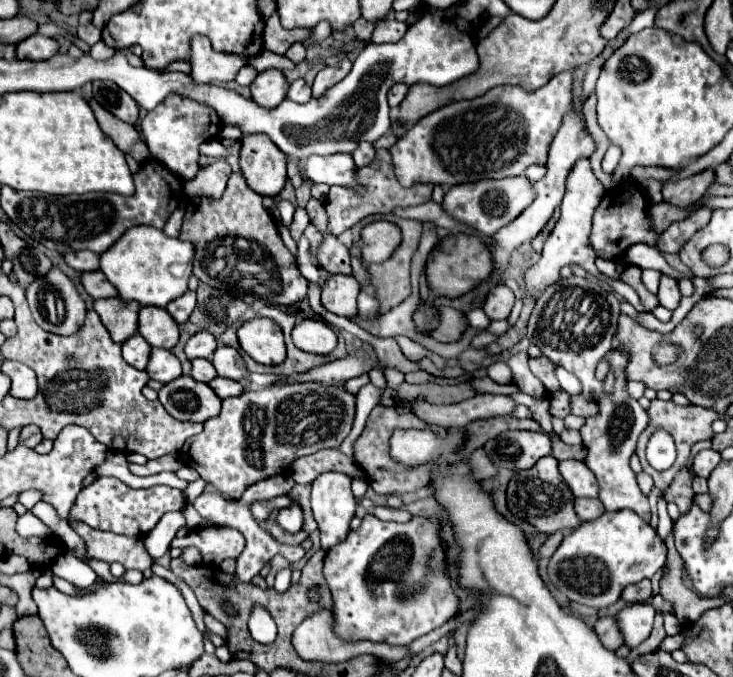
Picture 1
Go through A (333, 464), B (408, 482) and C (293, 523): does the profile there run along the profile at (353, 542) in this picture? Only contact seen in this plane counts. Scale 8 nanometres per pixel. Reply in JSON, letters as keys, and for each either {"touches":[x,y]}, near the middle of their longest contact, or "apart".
{"A":"apart","B":"apart","C":"apart"}

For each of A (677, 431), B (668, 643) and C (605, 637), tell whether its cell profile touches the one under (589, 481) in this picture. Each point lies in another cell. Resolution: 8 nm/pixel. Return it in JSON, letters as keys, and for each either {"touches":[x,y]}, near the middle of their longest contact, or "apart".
{"A":"apart","B":"apart","C":"apart"}

